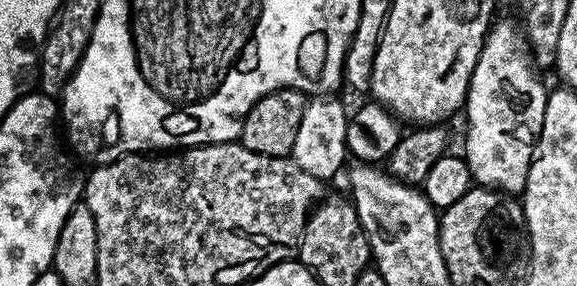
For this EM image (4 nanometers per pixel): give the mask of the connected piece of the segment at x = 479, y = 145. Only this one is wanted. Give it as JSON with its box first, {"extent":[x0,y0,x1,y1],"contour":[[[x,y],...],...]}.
{"extent":[463,20,549,195],"contour":[[[494,20],[490,24],[489,32],[485,35],[485,42],[481,45],[475,71],[471,75],[469,96],[466,97],[463,106],[465,121],[469,124],[465,129],[463,156],[469,165],[472,180],[478,186],[510,195],[524,194],[527,175],[533,162],[535,146],[549,98],[547,88],[545,89],[537,72],[539,72],[538,66],[534,62],[529,42],[526,41],[520,24],[516,20]]]}

